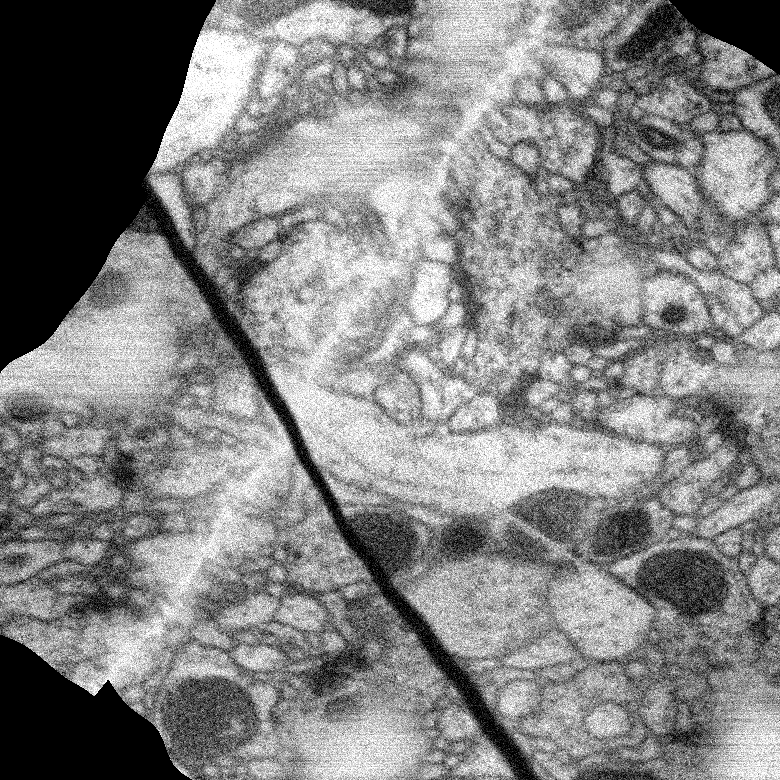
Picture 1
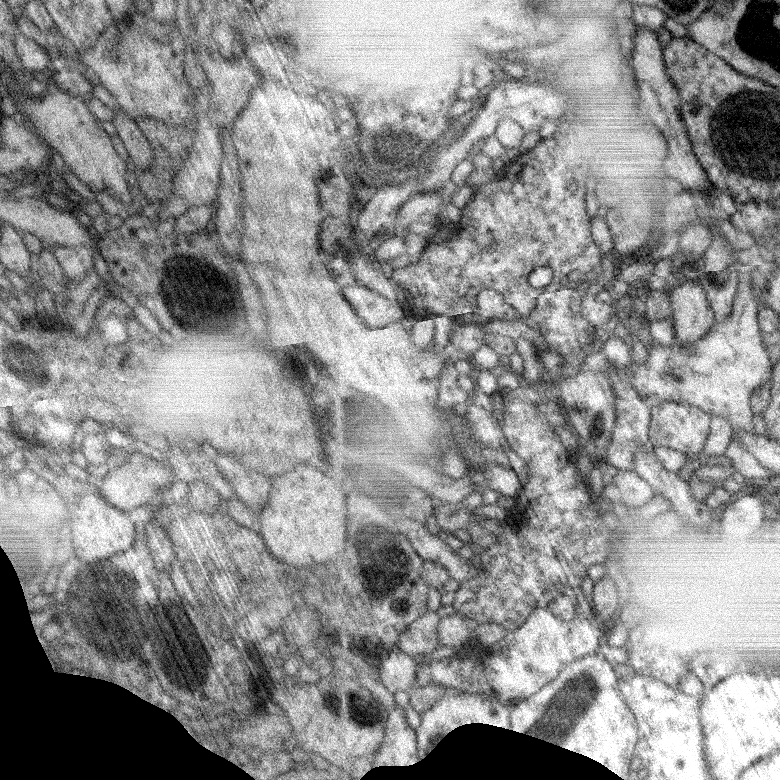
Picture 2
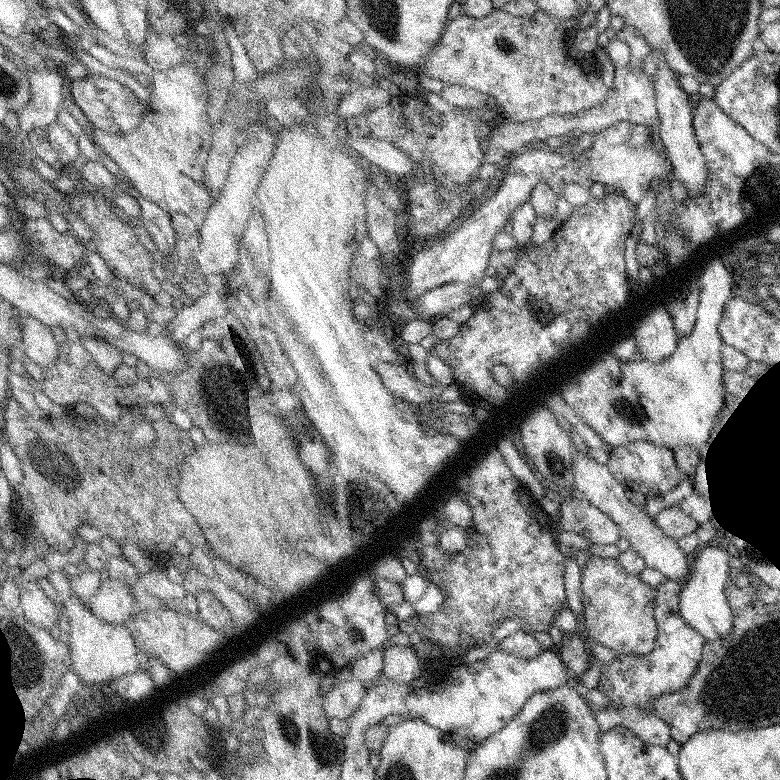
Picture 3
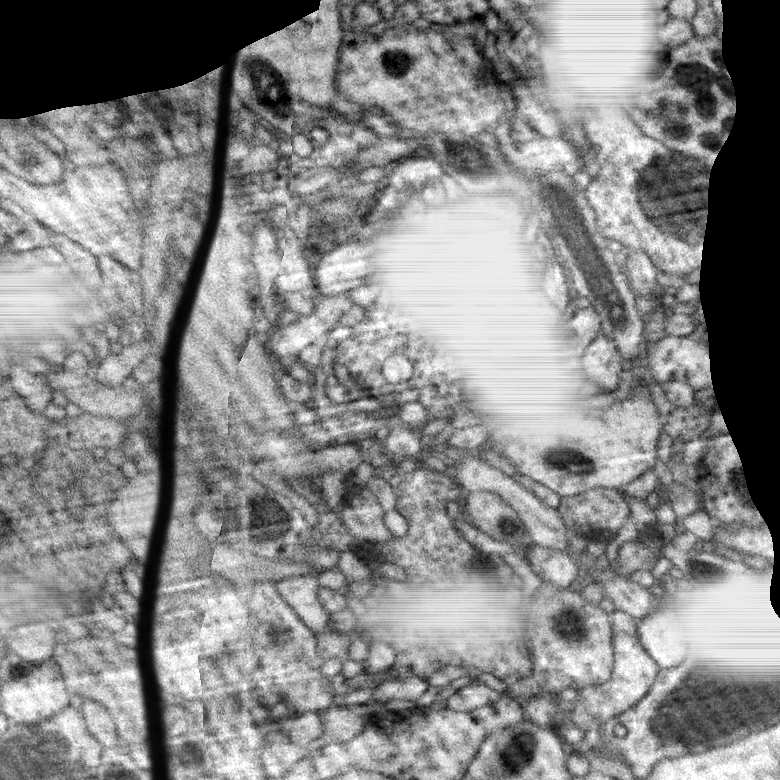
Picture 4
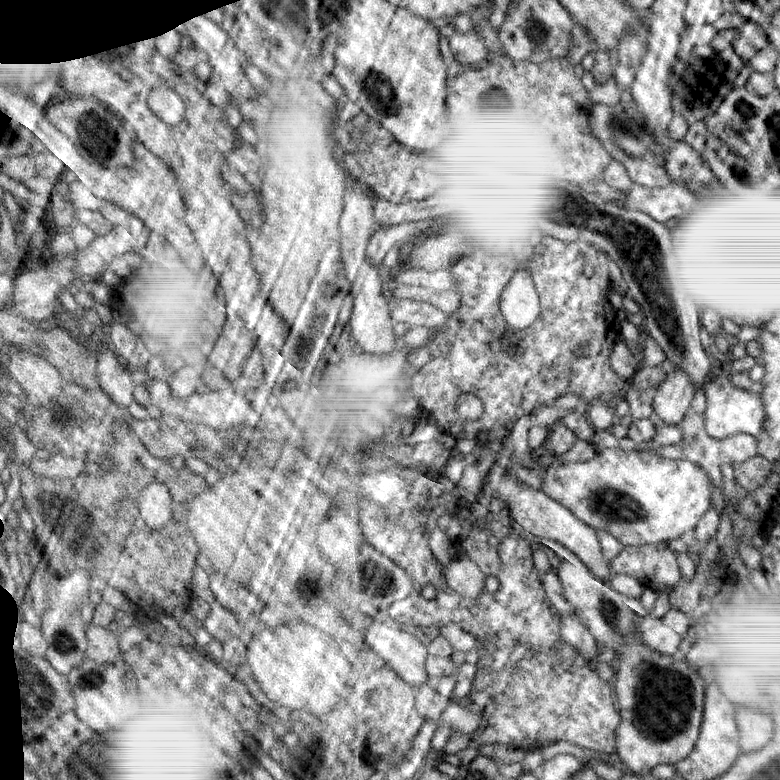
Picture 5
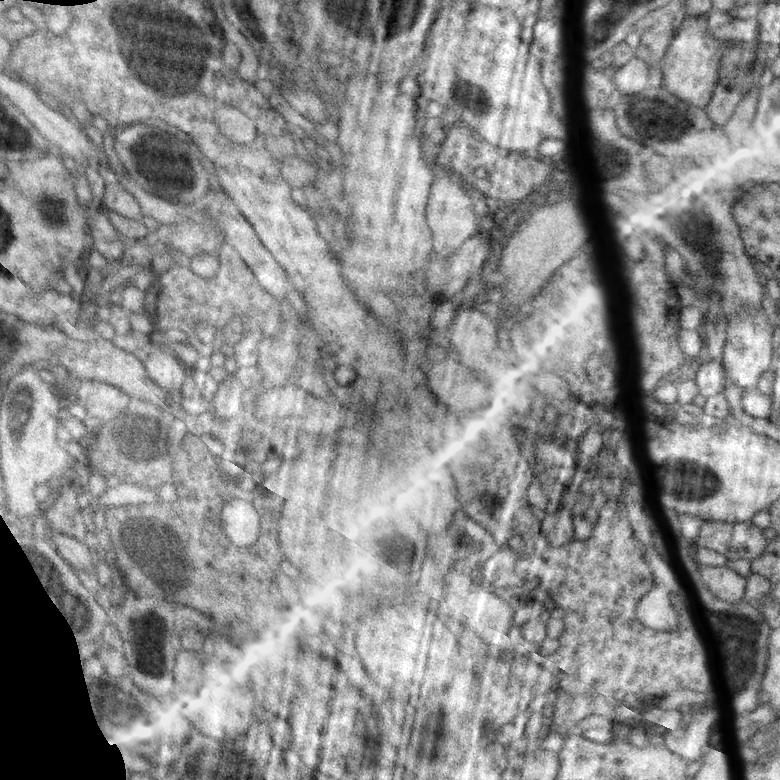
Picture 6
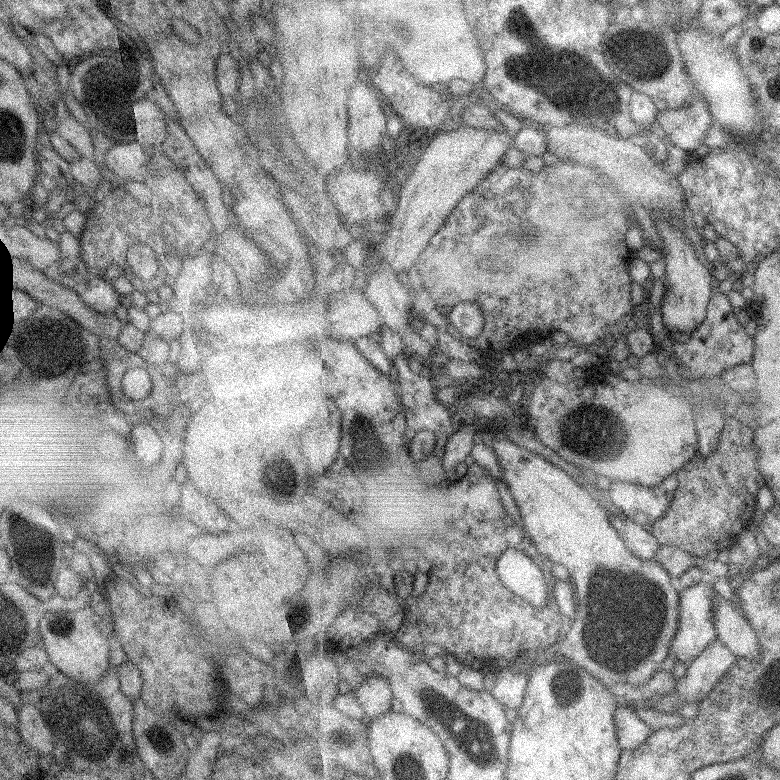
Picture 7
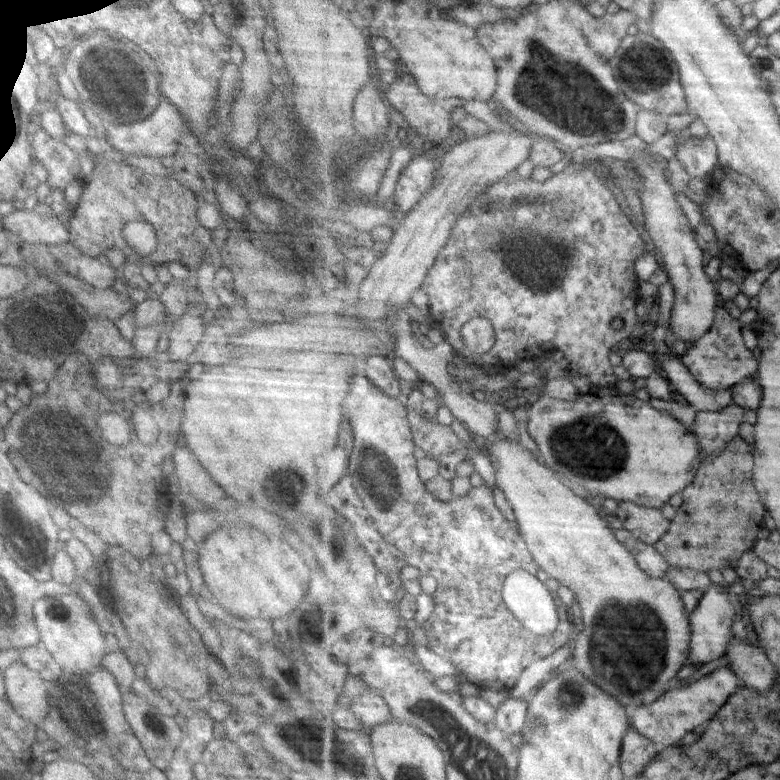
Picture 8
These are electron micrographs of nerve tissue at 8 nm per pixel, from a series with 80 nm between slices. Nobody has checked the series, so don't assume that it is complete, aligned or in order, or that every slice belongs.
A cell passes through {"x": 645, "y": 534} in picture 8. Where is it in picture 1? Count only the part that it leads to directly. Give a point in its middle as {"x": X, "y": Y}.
{"x": 750, "y": 252}

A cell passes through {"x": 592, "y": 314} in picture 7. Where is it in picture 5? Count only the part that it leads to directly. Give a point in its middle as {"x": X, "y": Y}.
{"x": 478, "y": 352}

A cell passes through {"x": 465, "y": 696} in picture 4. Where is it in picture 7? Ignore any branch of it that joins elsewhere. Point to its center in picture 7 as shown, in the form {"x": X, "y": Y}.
{"x": 511, "y": 687}

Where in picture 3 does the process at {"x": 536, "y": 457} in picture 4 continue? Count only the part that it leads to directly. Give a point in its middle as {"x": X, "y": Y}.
{"x": 672, "y": 404}

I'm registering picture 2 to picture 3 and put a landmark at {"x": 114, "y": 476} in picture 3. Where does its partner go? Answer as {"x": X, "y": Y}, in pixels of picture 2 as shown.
{"x": 81, "y": 374}

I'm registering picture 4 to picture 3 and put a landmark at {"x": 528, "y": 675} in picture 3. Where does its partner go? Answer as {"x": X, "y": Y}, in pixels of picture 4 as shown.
{"x": 488, "y": 721}

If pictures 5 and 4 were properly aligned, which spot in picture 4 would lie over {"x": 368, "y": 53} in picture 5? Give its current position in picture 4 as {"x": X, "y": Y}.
{"x": 265, "y": 59}

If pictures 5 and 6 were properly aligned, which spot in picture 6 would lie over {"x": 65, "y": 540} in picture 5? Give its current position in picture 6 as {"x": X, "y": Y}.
{"x": 146, "y": 564}

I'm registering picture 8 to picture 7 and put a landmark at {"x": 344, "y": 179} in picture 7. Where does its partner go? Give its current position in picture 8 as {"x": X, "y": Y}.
{"x": 349, "y": 197}

